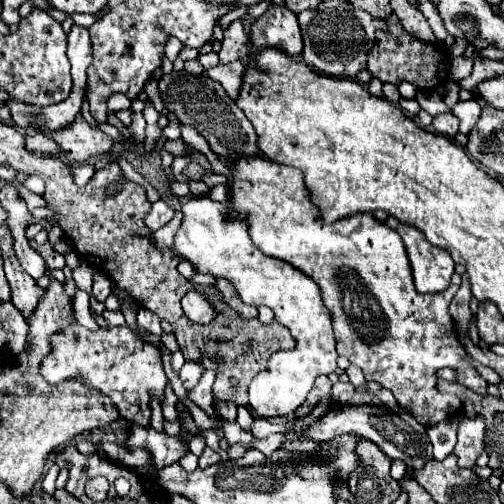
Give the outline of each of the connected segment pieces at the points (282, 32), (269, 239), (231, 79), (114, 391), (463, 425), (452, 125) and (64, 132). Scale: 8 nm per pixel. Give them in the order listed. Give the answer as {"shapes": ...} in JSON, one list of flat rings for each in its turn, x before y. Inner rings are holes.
{"shapes":[[[284,4,270,6,250,28,250,42,258,48,280,48,294,56,302,50,302,36,296,14]],[[236,156,234,160,236,162,232,162,232,180,228,182,228,210,232,212,232,216,248,222,250,238,264,254,286,260,314,278,314,282,322,290,326,308,334,316,338,354,346,356,354,366,358,366,364,372,366,380,374,380,380,386,392,390,398,408,406,410,416,422,426,428,442,420,450,420,462,406,460,398,438,392,436,372,440,368,456,368,460,384,476,390,478,394,486,394,488,382,468,362,464,362,464,348,458,344,454,320,448,314,450,300,460,288,460,274,454,274,450,288,440,294,416,292,404,244,400,236,384,222,378,222,370,212,362,212,356,216,340,218,326,226,320,218,320,210,314,208,306,198,300,170,276,164,266,156]],[[230,62,230,64,218,64,214,68,208,68,204,76,216,80,222,84,222,88,228,92,231,99,236,99,236,94,240,90,240,72,244,72,242,62]],[[74,322,64,332,56,334,52,340,52,352,44,358,42,376,58,384,64,378,84,378,92,388,104,392,112,398,120,416,148,428,150,426,150,392,164,400,166,372,162,364,162,354,156,346,142,342,128,326,118,328,98,328,96,332]],[[480,414,474,418,464,418,458,424,458,444,454,448,454,454,458,456,460,466,476,466,478,456,484,452,484,430,486,422]],[[446,112,446,114,438,114,432,122,432,128,438,132,438,134,444,134,448,138,454,138,454,134,458,132,458,118,452,114,452,112]],[[78,112,76,116,78,118,74,118,72,124,50,132,50,138,62,148,62,154,66,154,74,162,84,162,90,156,110,152,114,140,108,138,102,130,92,128,84,120,82,112]]]}

